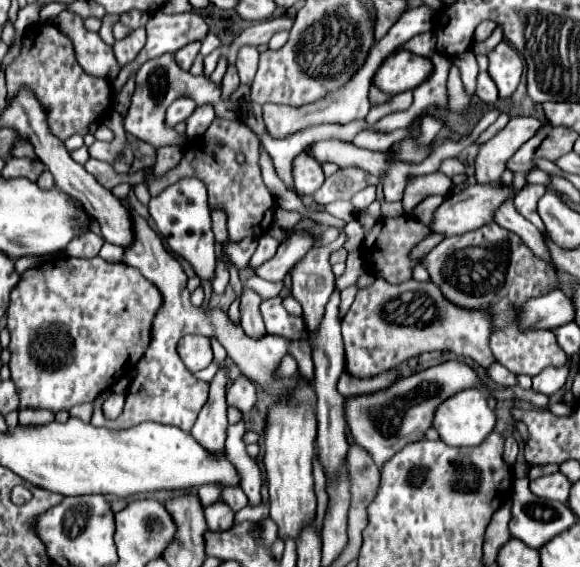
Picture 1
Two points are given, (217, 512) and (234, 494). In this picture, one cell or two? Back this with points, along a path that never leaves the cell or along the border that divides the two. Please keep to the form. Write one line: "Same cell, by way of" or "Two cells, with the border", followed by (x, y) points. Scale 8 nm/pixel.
Two cells, with the border (221, 500), (223, 500), (225, 503), (228, 503), (229, 507), (234, 512)

